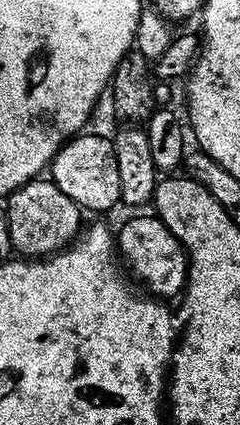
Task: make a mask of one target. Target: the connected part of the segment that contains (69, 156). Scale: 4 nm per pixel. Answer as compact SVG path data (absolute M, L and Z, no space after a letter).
M88 132L80 133L78 136L65 142L58 153L55 154L55 158L49 167L49 178L50 181L57 184L57 188L61 188L61 192L65 192L65 196L69 196L69 200L73 200L77 205L80 206L84 211L87 210L111 210L116 205L117 207L121 202L121 176L117 172L117 151L115 151L114 141L110 137L102 138L99 134L87 134Z

